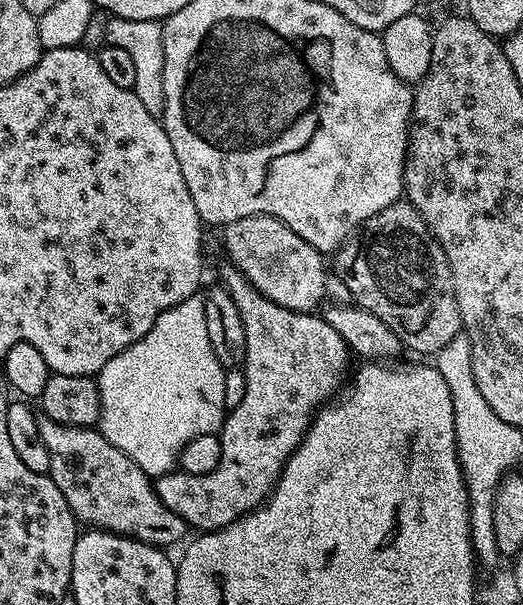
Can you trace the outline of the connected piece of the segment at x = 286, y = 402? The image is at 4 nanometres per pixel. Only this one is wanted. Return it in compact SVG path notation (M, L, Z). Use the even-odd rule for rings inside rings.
M226 266L220 284L232 296L236 309L240 312L247 338L244 361L247 389L244 390L244 400L240 402L240 406L230 410L222 422L222 453L220 462L212 471L192 476L189 472L175 470L165 472L153 481L153 488L158 492L160 502L168 510L172 510L173 514L186 520L191 529L198 528L194 530L199 533L214 532L218 528L228 526L247 512L253 512L273 492L286 460L296 451L298 443L306 435L312 409L339 391L338 379L346 368L346 356L348 357L344 338L340 338L340 334L336 334L336 330L328 326L325 318L309 312L293 312L272 302L267 296L261 296L250 285L248 278L244 278L239 268Z

